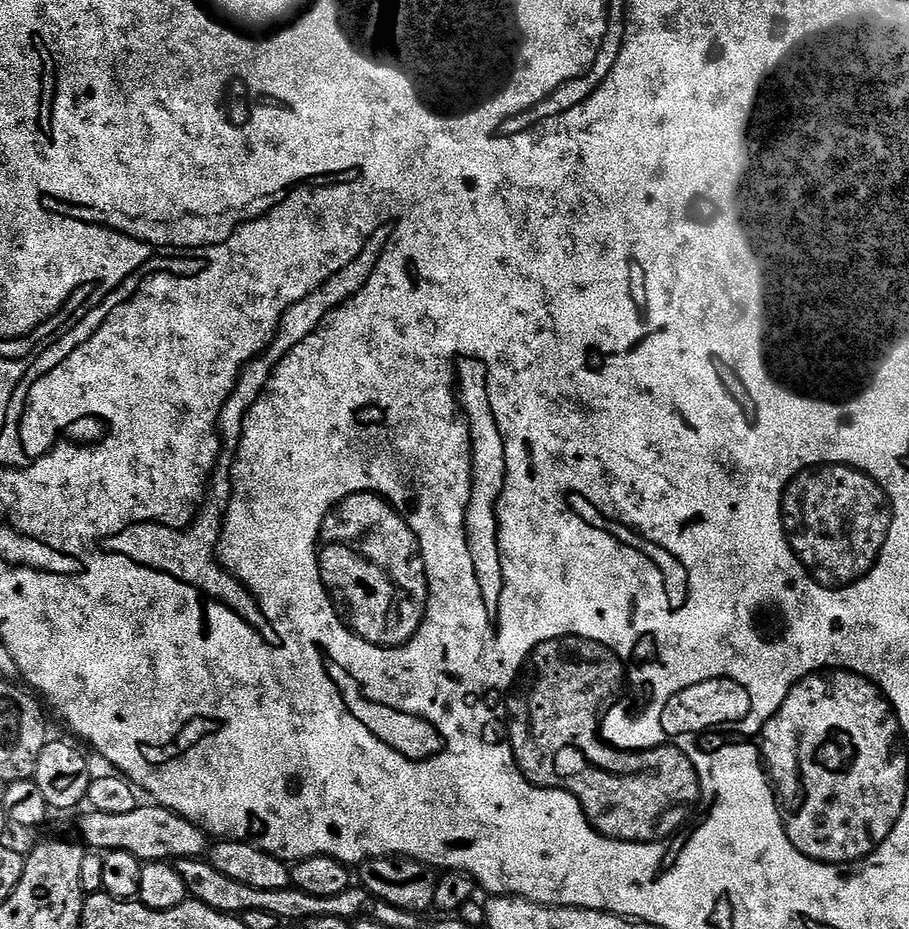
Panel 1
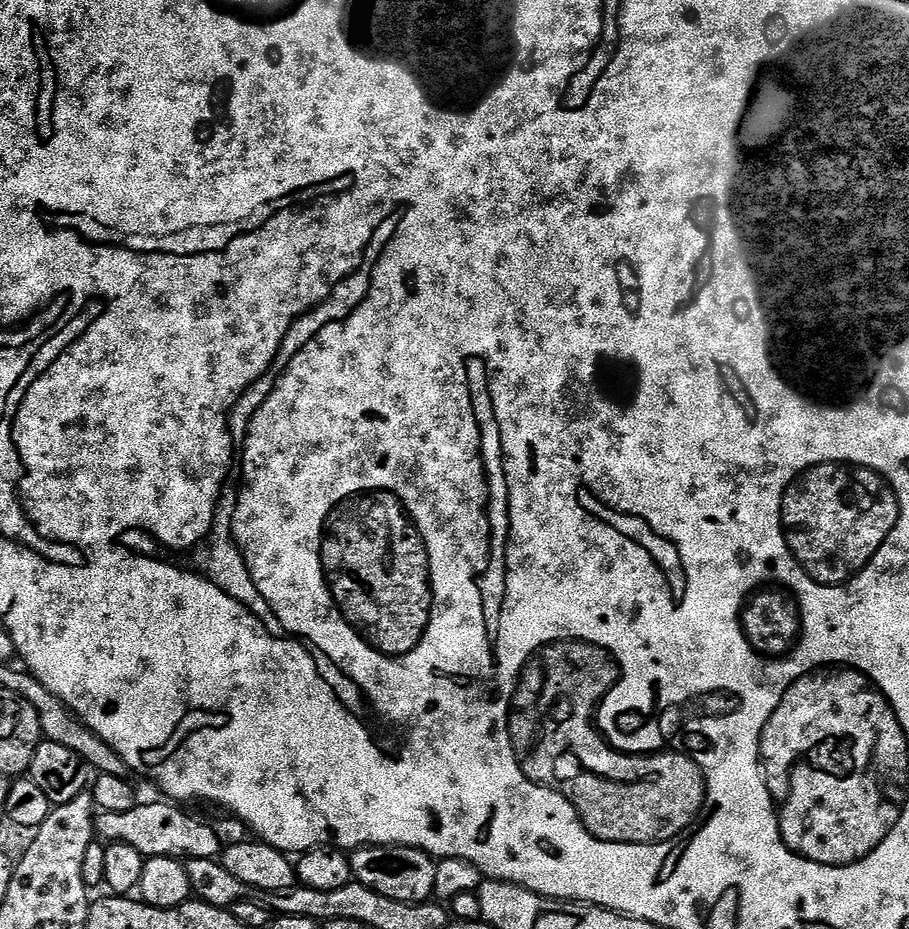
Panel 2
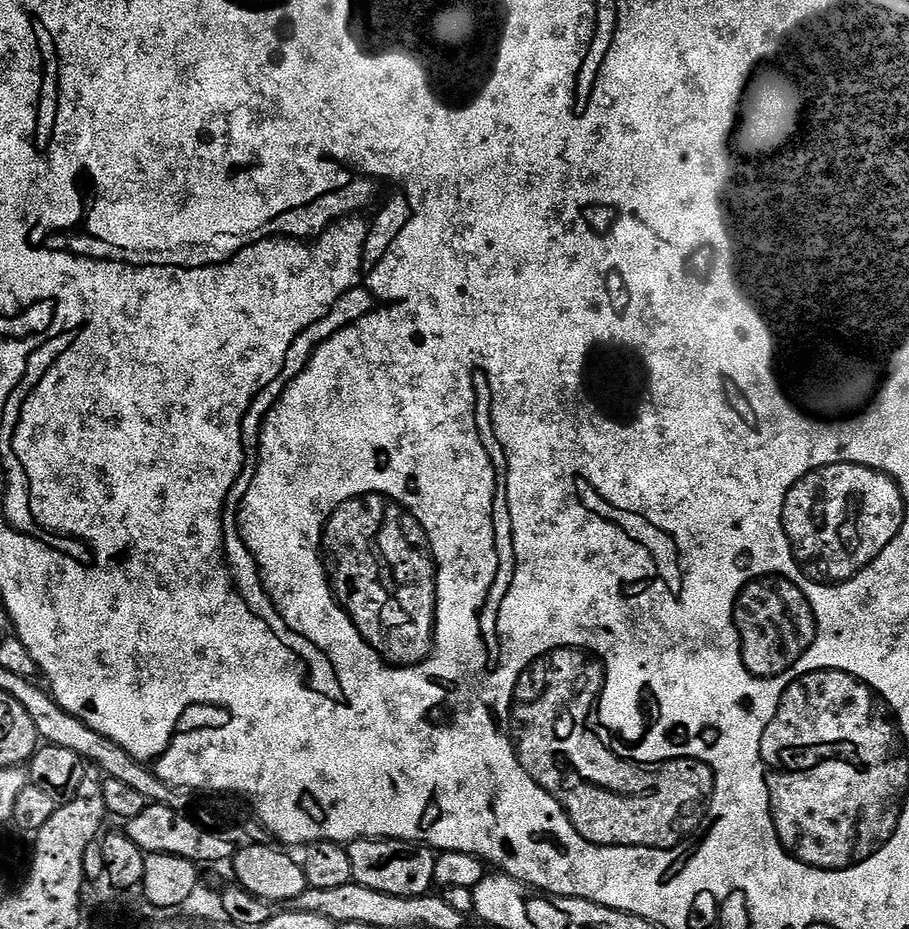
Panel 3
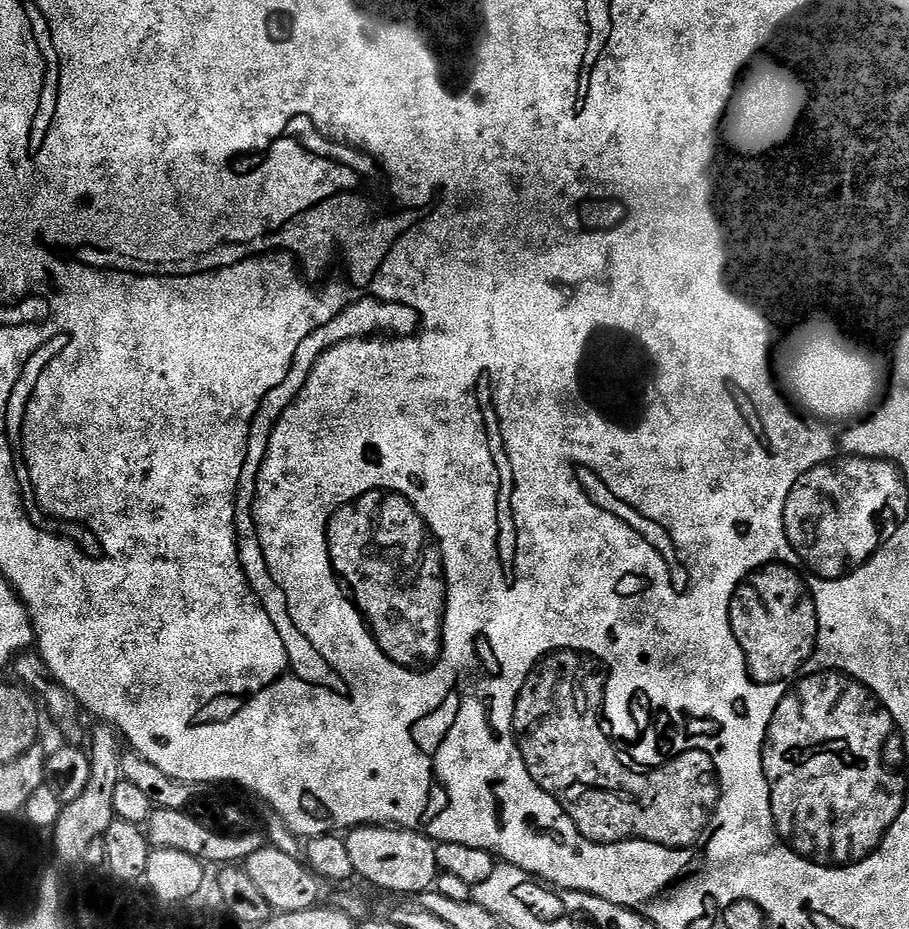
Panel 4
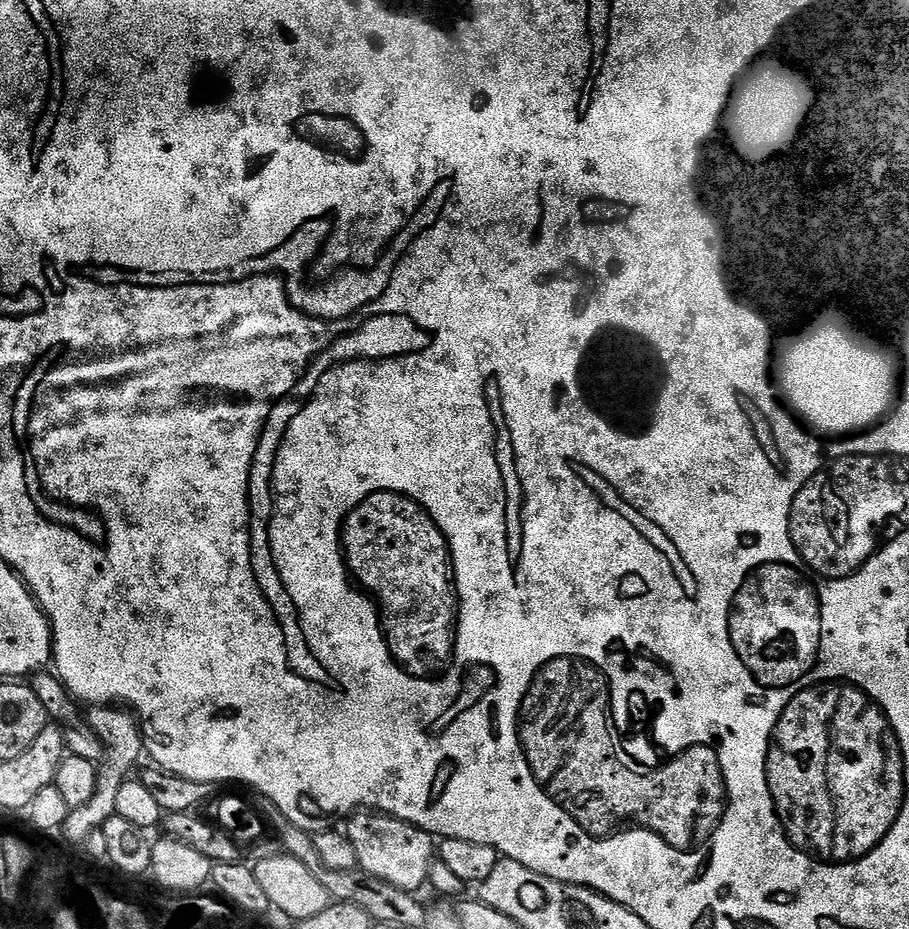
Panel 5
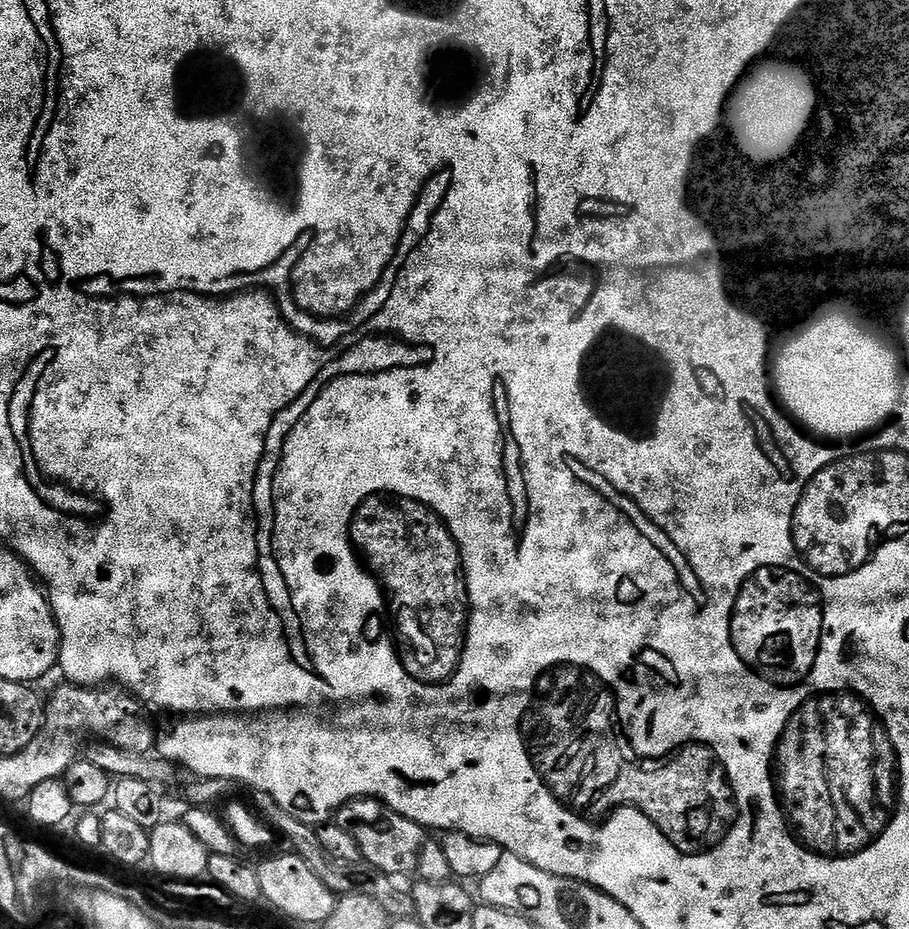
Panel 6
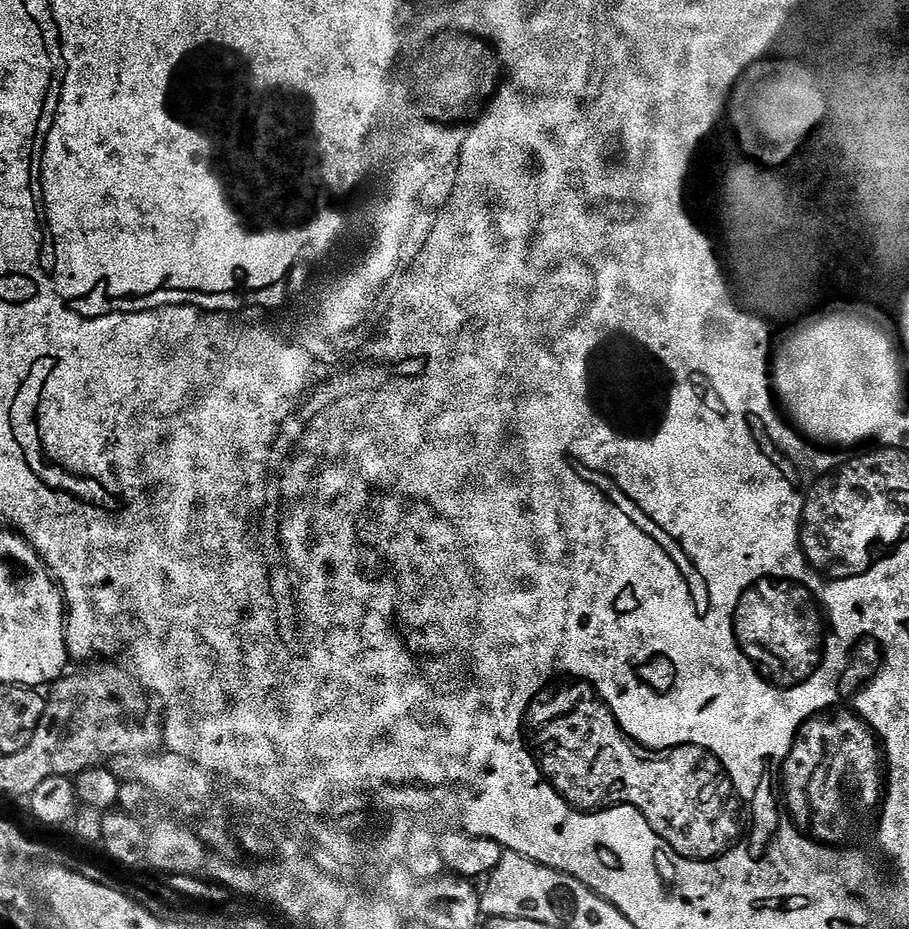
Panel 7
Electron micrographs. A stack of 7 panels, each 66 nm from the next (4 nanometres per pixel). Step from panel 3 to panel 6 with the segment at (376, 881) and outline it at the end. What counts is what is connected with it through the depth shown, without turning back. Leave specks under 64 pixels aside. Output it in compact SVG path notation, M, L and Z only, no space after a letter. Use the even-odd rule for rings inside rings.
M351 800L335 813L334 822L358 844L361 861L369 869L376 869L393 878L415 869L418 854L426 839L426 830L418 822L390 810L381 800Z

